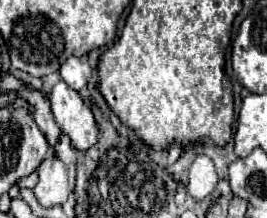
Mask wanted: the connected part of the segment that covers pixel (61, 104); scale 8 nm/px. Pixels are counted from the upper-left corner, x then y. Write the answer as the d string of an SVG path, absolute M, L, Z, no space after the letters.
M60 80L50 92L50 106L54 118L64 134L70 136L78 150L88 150L96 144L98 128L92 112L84 106L80 94L72 90L64 80Z

